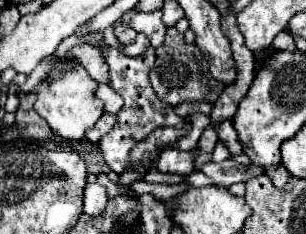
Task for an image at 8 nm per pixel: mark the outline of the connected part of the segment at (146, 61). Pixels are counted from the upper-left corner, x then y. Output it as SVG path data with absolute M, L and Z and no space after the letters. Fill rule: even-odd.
M148 46L140 56L128 56L124 52L118 52L118 50L106 50L104 52L104 58L108 62L108 68L110 68L110 86L124 98L124 106L120 108L118 112L118 122L116 126L110 130L110 134L106 134L98 146L104 154L104 160L106 164L110 166L110 170L122 174L126 168L130 168L130 150L140 142L144 140L154 128L160 128L160 126L174 126L174 128L186 128L190 126L190 132L186 136L182 136L176 144L168 146L168 148L178 148L178 150L184 150L184 152L190 152L194 150L194 142L200 138L200 134L206 130L206 128L214 128L218 132L218 138L228 146L230 154L238 154L242 152L242 146L236 138L236 130L232 126L232 120L224 120L224 122L218 122L214 124L212 118L208 114L202 114L202 112L196 112L196 114L190 114L190 116L178 116L174 112L172 106L164 106L162 100L156 96L156 92L152 90L152 84L150 84L150 70L154 66L154 60L156 60L156 50L154 46Z

